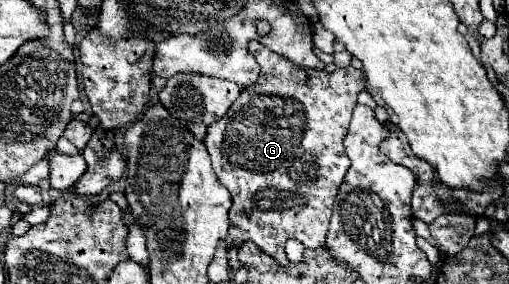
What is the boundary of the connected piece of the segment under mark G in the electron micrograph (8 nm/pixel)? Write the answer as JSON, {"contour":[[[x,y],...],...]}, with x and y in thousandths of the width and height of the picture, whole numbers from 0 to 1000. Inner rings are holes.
{"contour":[[[493,144],[489,180],[513,229],[513,264],[505,292],[473,320],[446,405],[411,447],[403,518],[415,546],[426,623],[458,694],[458,729],[450,743],[454,799],[446,827],[446,877],[493,842],[548,933],[568,933],[560,898],[564,842],[587,842],[607,877],[639,870],[650,729],[690,581],[674,525],[674,489],[686,454],[694,377],[701,370],[701,327],[717,306],[717,278],[713,257],[694,236],[662,243],[654,257],[639,243],[591,243],[509,144]]]}

